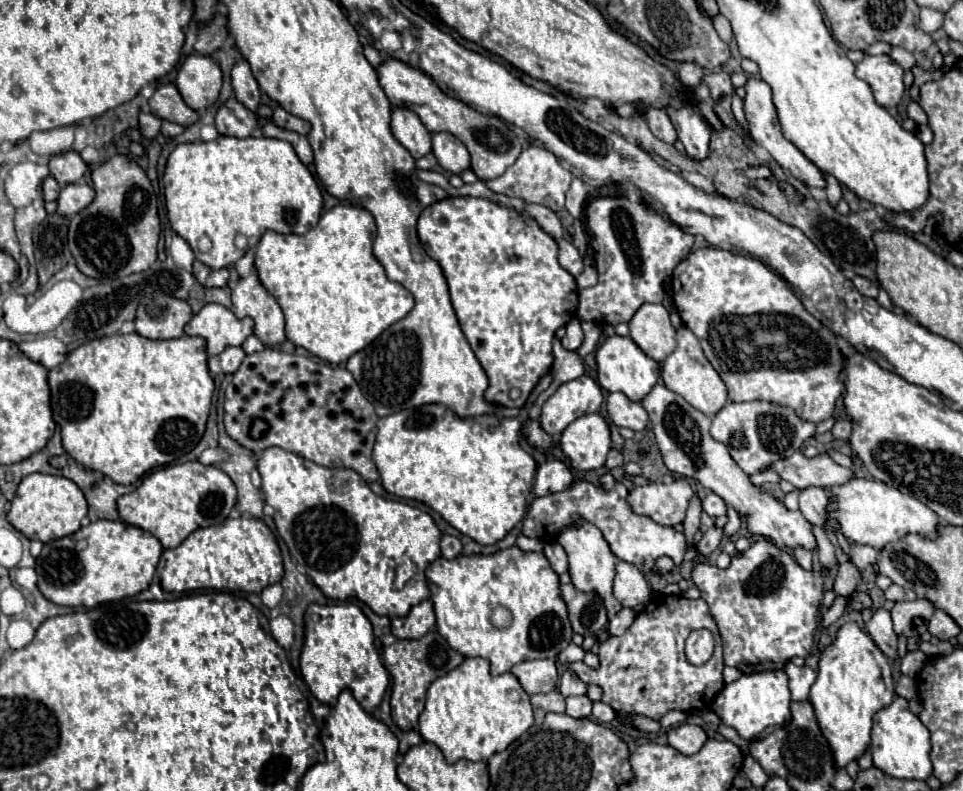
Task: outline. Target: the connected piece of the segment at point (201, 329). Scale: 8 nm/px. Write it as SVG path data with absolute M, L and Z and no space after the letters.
M209 303L185 325L184 332L203 337L207 341L207 353L219 355L229 345L241 345L253 333L253 319L237 319L231 309Z

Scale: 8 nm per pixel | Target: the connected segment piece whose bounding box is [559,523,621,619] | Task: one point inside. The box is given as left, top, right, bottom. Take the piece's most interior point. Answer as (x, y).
(592, 568)

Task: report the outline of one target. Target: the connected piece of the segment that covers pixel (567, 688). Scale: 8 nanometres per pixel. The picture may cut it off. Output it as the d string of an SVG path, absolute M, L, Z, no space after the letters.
M565 665L561 671L561 679L559 679L559 693L563 697L569 695L585 695L587 693L587 685Z

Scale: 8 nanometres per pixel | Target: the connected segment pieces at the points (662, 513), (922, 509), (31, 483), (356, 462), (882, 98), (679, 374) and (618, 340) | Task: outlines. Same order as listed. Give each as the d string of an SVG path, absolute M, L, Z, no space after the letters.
M675 479L671 485L649 483L633 487L627 495L627 503L633 513L645 515L659 525L673 527L683 523L693 489L685 479Z
M851 479L843 487L831 487L831 493L835 495L835 501L829 503L827 527L835 531L839 523L843 535L855 543L871 545L873 549L881 551L885 545L895 543L905 535L921 535L925 539L937 537L937 527L941 525L939 515L915 497L905 495L899 489L889 487L881 481Z
M31 473L23 477L17 487L17 495L11 501L11 509L7 513L9 523L21 531L27 539L39 539L41 543L61 539L73 535L81 527L81 519L87 515L87 501L81 489L65 477Z
M279 349L251 353L225 389L223 419L229 437L249 451L277 445L323 467L349 467L367 483L379 479L371 457L379 417L343 367L315 363Z
M865 55L857 65L857 77L869 83L873 97L883 107L895 107L903 93L903 69L889 55Z
M687 327L677 329L677 349L663 361L661 377L671 391L679 393L683 399L687 399L687 403L691 403L695 409L699 409L709 417L717 415L727 403L727 387L723 379L707 361L697 337Z
M607 337L605 343L597 349L597 373L599 373L599 385L607 391L621 391L631 401L641 403L643 397L655 387L659 381L659 363L647 357L631 337Z

